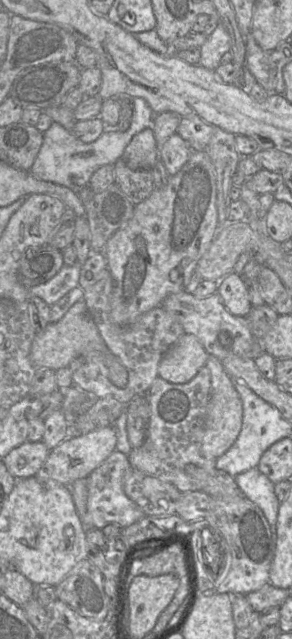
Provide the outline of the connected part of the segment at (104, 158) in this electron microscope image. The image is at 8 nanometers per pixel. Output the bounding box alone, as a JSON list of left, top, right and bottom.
[30,98,154,191]

